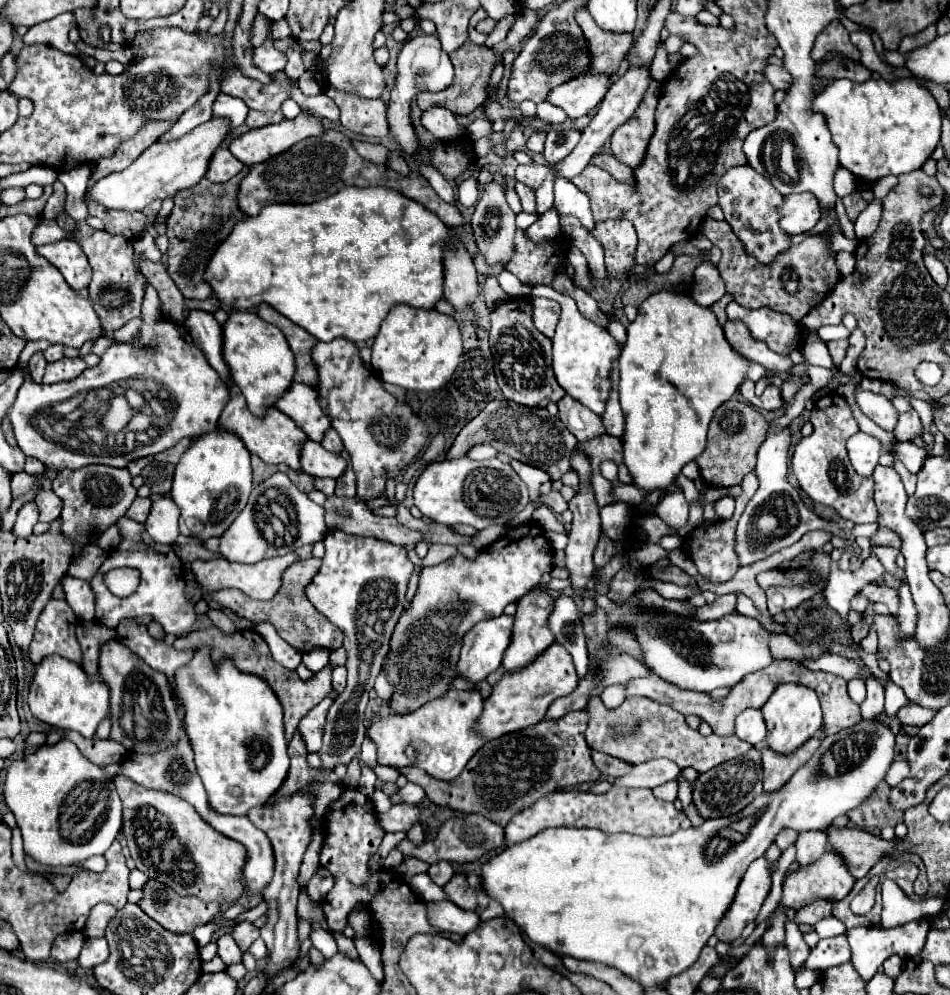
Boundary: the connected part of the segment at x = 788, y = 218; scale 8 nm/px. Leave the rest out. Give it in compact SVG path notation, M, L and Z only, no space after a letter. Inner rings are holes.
M812 193L786 195L782 205L778 207L778 213L780 213L780 227L788 235L808 233L820 219L820 209Z

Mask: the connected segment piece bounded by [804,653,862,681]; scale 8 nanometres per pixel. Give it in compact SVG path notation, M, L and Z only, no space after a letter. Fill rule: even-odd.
M826 653L822 657L818 657L816 661L804 661L804 665L808 669L824 669L828 673L834 673L834 675L840 675L844 677L846 681L854 679L854 677L860 677L862 675L862 665L854 659L846 659L842 655L834 655L834 653Z

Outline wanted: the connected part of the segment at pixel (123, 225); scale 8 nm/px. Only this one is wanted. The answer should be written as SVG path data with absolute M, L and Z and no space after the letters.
M88 201L87 207L89 215L96 216L104 221L104 229L108 233L112 233L112 235L124 235L128 239L134 239L158 215L160 201L154 201L152 205L148 205L148 209L136 211L136 213L114 211L114 209L110 211L110 209L104 209L102 205L94 203L94 201Z

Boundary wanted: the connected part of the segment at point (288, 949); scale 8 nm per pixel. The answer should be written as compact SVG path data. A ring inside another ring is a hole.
M300 791L288 801L278 801L272 807L256 807L248 813L248 819L262 829L268 839L272 841L274 847L274 859L276 859L276 869L274 877L264 889L264 899L268 901L268 923L260 929L260 937L268 947L268 963L266 971L268 975L276 975L284 967L290 967L298 959L298 933L296 933L296 899L300 893L300 885L296 883L298 867L302 863L302 855L310 843L312 827L308 825L308 819L314 815L312 811L312 791Z

